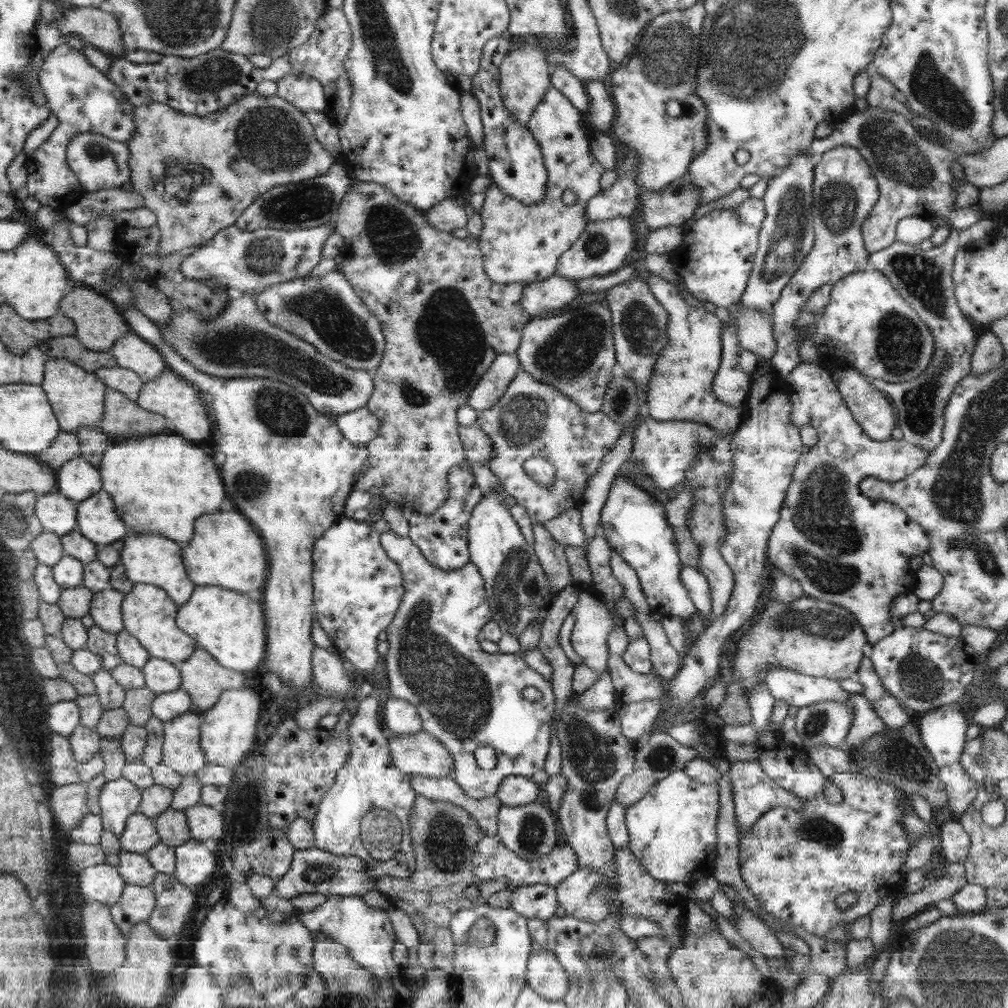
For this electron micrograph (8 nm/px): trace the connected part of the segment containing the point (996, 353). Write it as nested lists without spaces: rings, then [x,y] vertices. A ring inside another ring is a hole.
[[[991,331],[979,336],[972,353],[970,375],[981,375],[999,367],[1005,359],[1003,352],[1003,344]]]

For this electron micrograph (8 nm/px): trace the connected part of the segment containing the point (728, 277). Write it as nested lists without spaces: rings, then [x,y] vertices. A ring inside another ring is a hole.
[[[749,196],[737,207],[712,210],[698,220],[688,219],[681,227],[683,238],[680,246],[667,254],[674,264],[675,273],[686,290],[690,291],[698,300],[715,304],[720,310],[727,310],[738,303],[744,294],[753,267],[753,260],[758,249],[759,232],[765,216],[764,201]]]

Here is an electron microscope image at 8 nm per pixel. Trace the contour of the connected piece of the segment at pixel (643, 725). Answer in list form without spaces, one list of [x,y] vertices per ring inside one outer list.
[[[643,700],[619,705],[617,713],[621,734],[633,742],[646,736],[653,730],[661,707],[659,700]]]

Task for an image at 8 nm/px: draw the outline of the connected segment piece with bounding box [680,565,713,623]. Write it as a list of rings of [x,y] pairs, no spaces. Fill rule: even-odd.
[[[682,565],[680,580],[686,586],[688,596],[690,596],[694,607],[699,610],[700,614],[709,623],[713,619],[712,596],[706,577],[698,569],[688,565]]]

